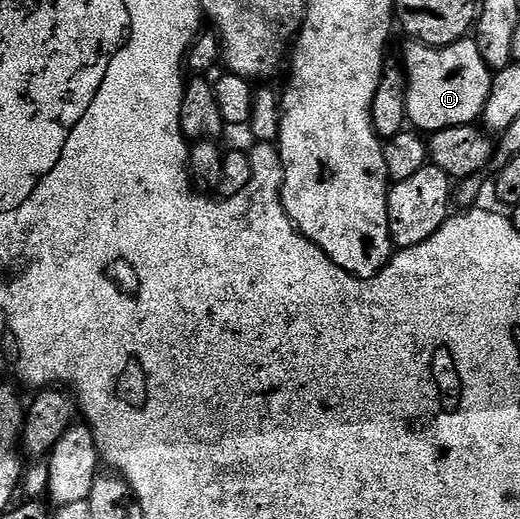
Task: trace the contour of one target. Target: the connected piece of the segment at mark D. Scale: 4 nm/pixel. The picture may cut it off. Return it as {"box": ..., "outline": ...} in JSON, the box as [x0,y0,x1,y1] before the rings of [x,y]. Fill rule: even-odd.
{"box":[403,39,493,135],"outline":[[[462,39],[443,47],[409,43],[403,68],[407,121],[414,130],[432,135],[447,127],[472,125],[485,110],[493,73],[483,63],[476,40]]]}

